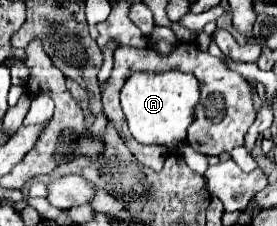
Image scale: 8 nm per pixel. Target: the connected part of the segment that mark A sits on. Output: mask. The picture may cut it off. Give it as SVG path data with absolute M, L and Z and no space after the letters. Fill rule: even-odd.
M182 71L134 73L122 87L120 99L130 133L136 141L148 145L178 147L182 141L186 141L186 131L192 123L194 105L200 99L200 85L194 75Z

